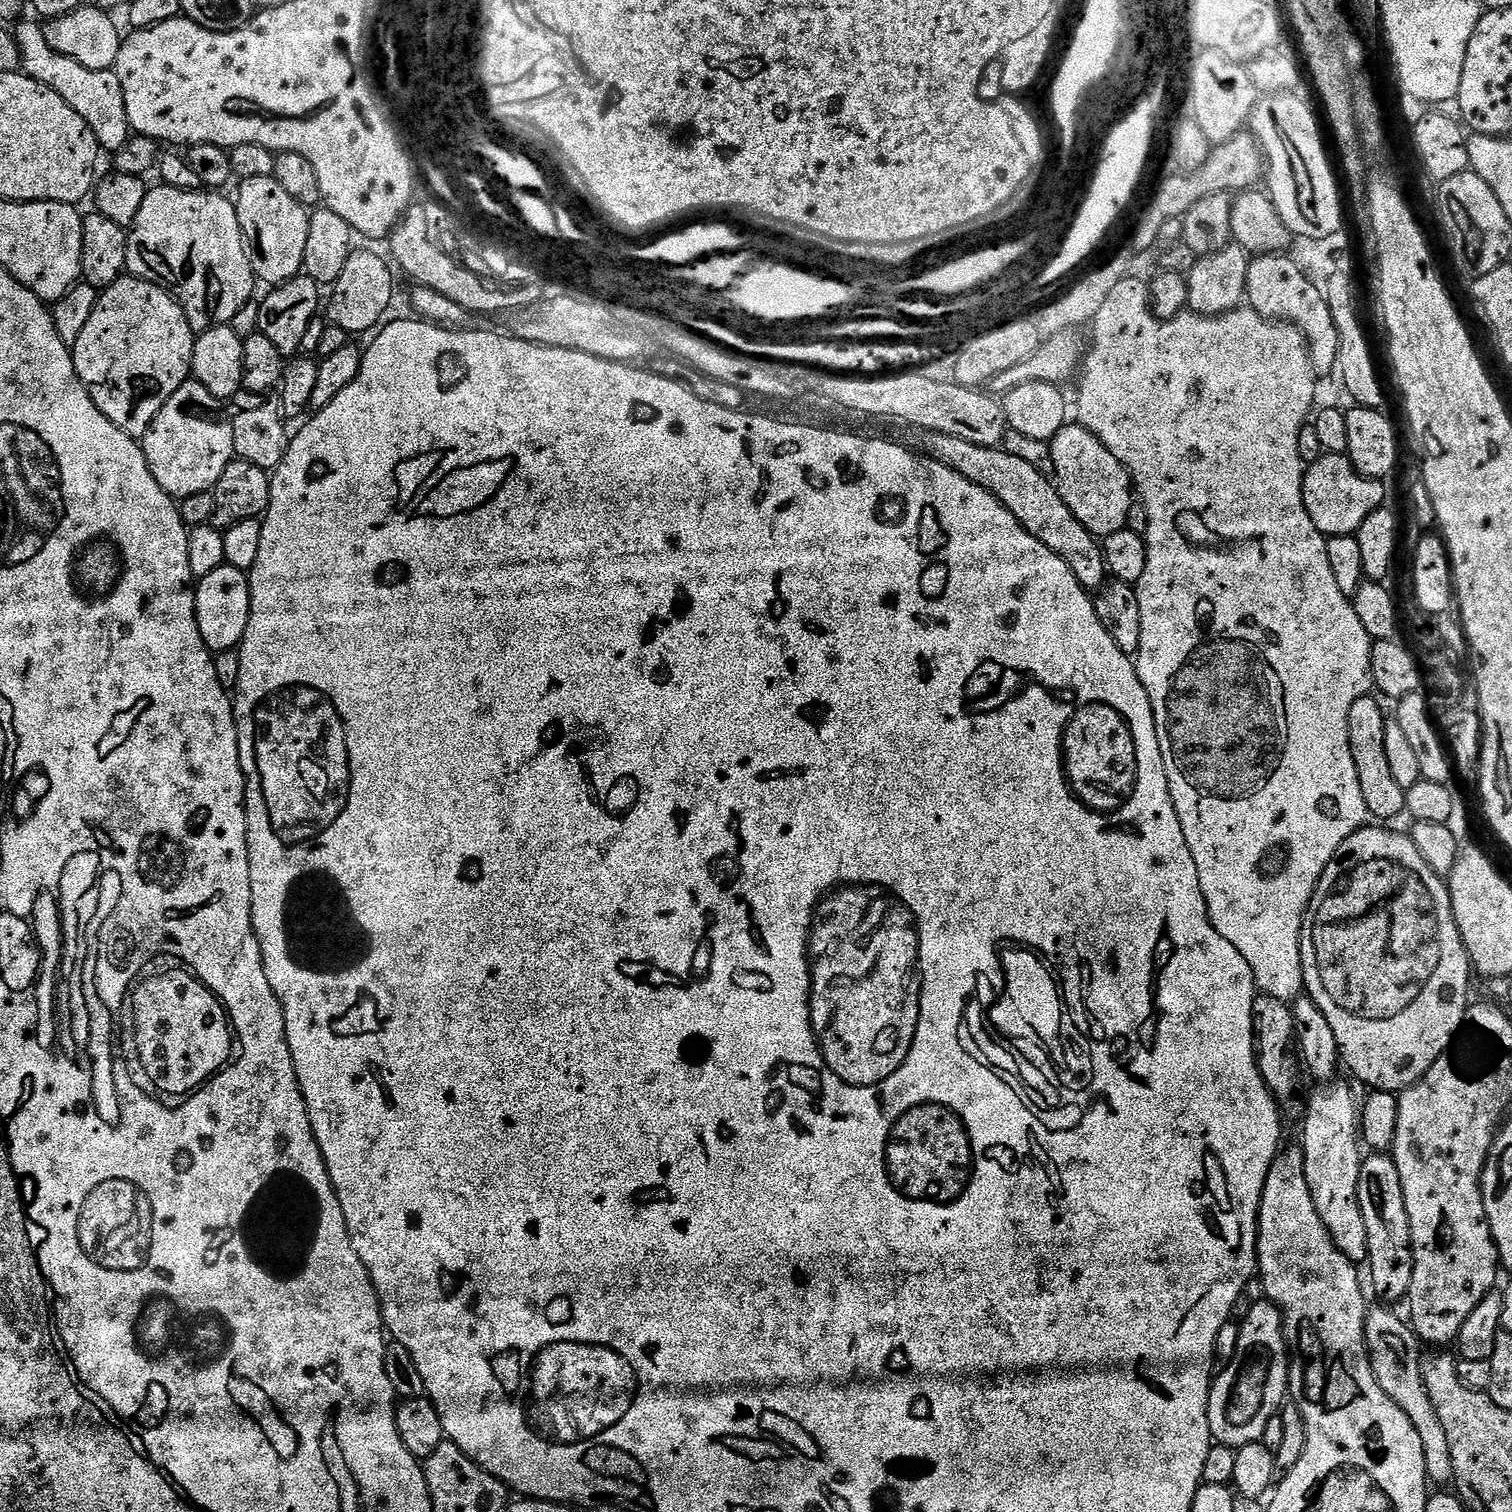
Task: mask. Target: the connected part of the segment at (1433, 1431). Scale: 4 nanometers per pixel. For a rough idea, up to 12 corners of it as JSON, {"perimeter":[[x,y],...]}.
{"perimeter":[[1367,1309],[1378,1386],[1414,1422],[1429,1481],[1451,1481],[1446,1432],[1411,1323]]}

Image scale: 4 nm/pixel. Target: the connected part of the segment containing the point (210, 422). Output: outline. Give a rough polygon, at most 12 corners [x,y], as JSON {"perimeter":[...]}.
{"perimeter":[[189,378],[143,436],[168,496],[213,491],[234,430]]}

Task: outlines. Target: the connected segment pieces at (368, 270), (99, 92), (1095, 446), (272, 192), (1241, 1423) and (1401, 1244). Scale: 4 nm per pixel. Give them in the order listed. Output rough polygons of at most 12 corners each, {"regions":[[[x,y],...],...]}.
{"regions":[[[353,251],[326,300],[330,323],[371,333],[392,304],[393,269]],[[35,19],[14,28],[24,75],[61,96],[105,153],[129,140],[115,71],[58,54]],[[1078,422],[1050,445],[1054,483],[1097,538],[1127,528],[1134,485]],[[276,177],[240,180],[234,203],[261,285],[301,275],[309,209]],[[1253,1303],[1208,1399],[1215,1443],[1263,1441],[1288,1396],[1284,1318]],[[1391,1155],[1361,1159],[1366,1272],[1403,1301],[1414,1272],[1410,1218]]]}

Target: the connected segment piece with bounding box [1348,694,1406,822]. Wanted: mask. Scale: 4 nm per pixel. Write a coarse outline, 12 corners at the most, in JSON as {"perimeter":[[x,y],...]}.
{"perimeter":[[1375,695],[1350,706],[1350,754],[1369,817],[1392,822],[1406,789],[1386,758]]}

